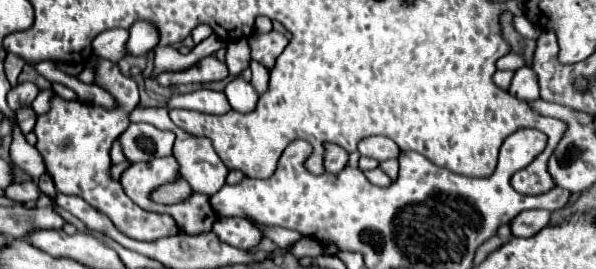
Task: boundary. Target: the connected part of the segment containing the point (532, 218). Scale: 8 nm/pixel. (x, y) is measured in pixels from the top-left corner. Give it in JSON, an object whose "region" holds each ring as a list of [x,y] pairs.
{"region":[[[526,210],[526,212],[520,212],[512,222],[510,222],[510,228],[512,228],[512,234],[514,236],[534,236],[536,232],[540,232],[550,220],[550,212],[546,210]]]}

